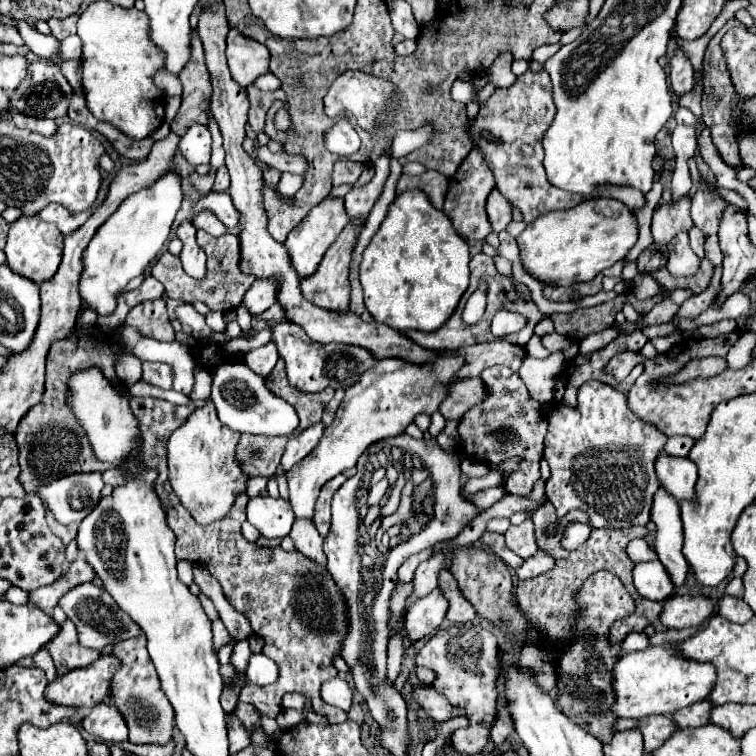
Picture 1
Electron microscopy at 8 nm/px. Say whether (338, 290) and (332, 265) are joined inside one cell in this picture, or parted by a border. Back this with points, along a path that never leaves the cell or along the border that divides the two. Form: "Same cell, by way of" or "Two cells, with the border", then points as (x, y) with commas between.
Same cell, by way of (335, 293)

